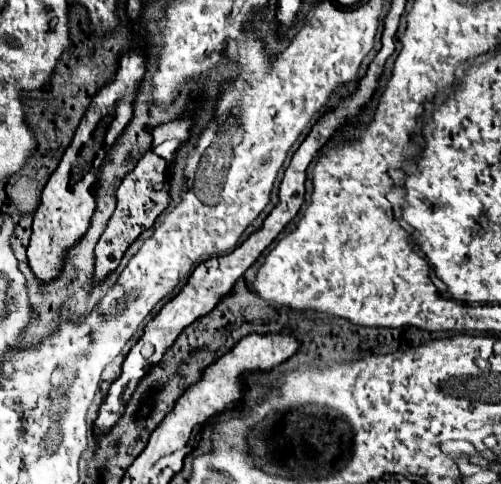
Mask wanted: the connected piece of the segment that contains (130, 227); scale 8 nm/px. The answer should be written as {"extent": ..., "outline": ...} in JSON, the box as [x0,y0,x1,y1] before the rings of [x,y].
{"extent":[94,152,170,284],"outline":[[[152,152],[144,154],[144,156],[138,160],[138,164],[134,166],[134,170],[124,176],[122,184],[118,186],[118,204],[116,204],[116,210],[114,210],[114,214],[112,214],[112,218],[110,218],[110,222],[108,222],[108,226],[106,226],[106,230],[104,230],[104,234],[100,236],[100,240],[98,240],[98,244],[96,244],[96,250],[94,250],[94,254],[96,254],[94,282],[96,282],[96,284],[104,282],[104,280],[118,268],[118,264],[120,264],[124,252],[130,248],[130,244],[132,244],[144,230],[148,230],[148,228],[156,222],[156,218],[158,218],[158,214],[160,214],[162,210],[168,208],[168,204],[170,204],[168,188],[164,188],[162,192],[156,192],[156,190],[152,188],[154,184],[160,184],[160,182],[162,182],[162,184],[168,184],[168,170],[166,170],[166,166],[162,164],[162,158],[156,156],[156,154],[152,154]]]}

